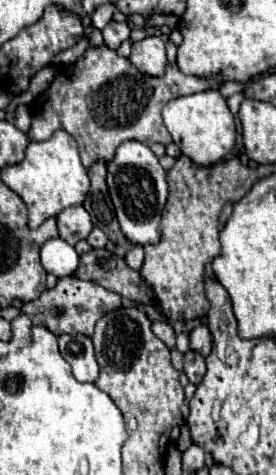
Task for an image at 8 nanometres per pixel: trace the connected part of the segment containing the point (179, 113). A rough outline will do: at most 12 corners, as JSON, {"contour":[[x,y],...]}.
{"contour":[[221,91],[169,101],[163,121],[197,165],[221,161],[237,141]]}

